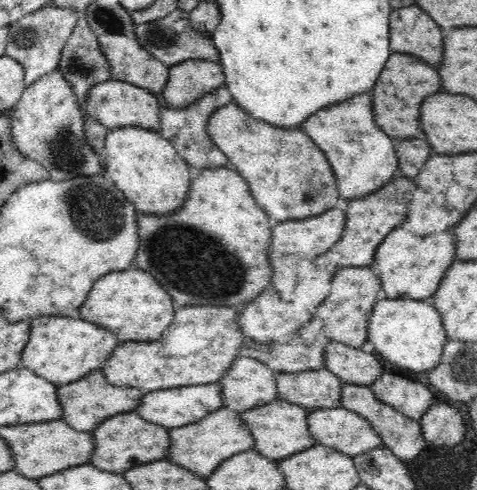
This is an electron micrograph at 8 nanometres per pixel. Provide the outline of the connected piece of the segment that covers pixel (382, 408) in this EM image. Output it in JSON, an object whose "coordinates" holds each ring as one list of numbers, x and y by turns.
{"coordinates":[[342,383,340,407,365,418,375,428,377,434,381,435,382,446,389,448,402,461,410,461,416,458,422,450,430,447,424,437,421,436,419,421,404,416,394,407,378,400,369,386]]}

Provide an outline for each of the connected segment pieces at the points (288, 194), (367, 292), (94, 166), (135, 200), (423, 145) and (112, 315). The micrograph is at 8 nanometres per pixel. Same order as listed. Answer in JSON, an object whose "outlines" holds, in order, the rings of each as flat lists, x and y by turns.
{"outlines":[[[234,100,218,108,208,119,207,133,214,145,227,156,232,167,249,184,256,204,271,222,302,220,334,209,339,196,335,172,324,152,301,129,284,129,247,114]],[[338,267,331,280,331,291,316,308,316,318,304,326,302,338,316,338,322,335,330,341,346,344,351,348,360,349,368,340,367,328,373,304,385,298,385,291,381,288,381,280,376,273,366,267]],[[58,67,26,86,9,116,15,148,48,169,50,180,58,182,101,172,100,158,86,141,84,116,76,94]],[[140,127,109,129,104,144,105,168,113,183,136,206,137,213,162,216,182,208,193,170,157,131]],[[426,138,393,140,401,176,413,179,419,175,424,161,432,154,432,147]],[[128,268,124,272,112,272,98,278,92,292,88,292,88,300,84,300,80,306,80,314,82,318,104,326,122,342,146,342,158,340,167,330,174,316,174,304,164,288,160,288,160,284,148,276,148,272]]]}

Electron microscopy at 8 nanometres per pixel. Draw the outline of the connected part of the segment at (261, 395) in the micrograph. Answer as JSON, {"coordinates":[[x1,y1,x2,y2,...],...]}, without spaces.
{"coordinates":[[248,357,235,358,225,375,217,380,217,383,221,386,223,407,241,413,278,399,275,373,259,360]]}

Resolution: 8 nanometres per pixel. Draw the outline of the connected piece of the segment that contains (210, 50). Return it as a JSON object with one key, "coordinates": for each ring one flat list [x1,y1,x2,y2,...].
{"coordinates":[[180,8,174,10,172,14,164,16,164,18,136,25,135,33,138,43,144,49,148,49,154,58,168,67,188,59,204,59,213,63,220,63,220,53,218,53,212,38,199,34,189,24,189,13]]}

